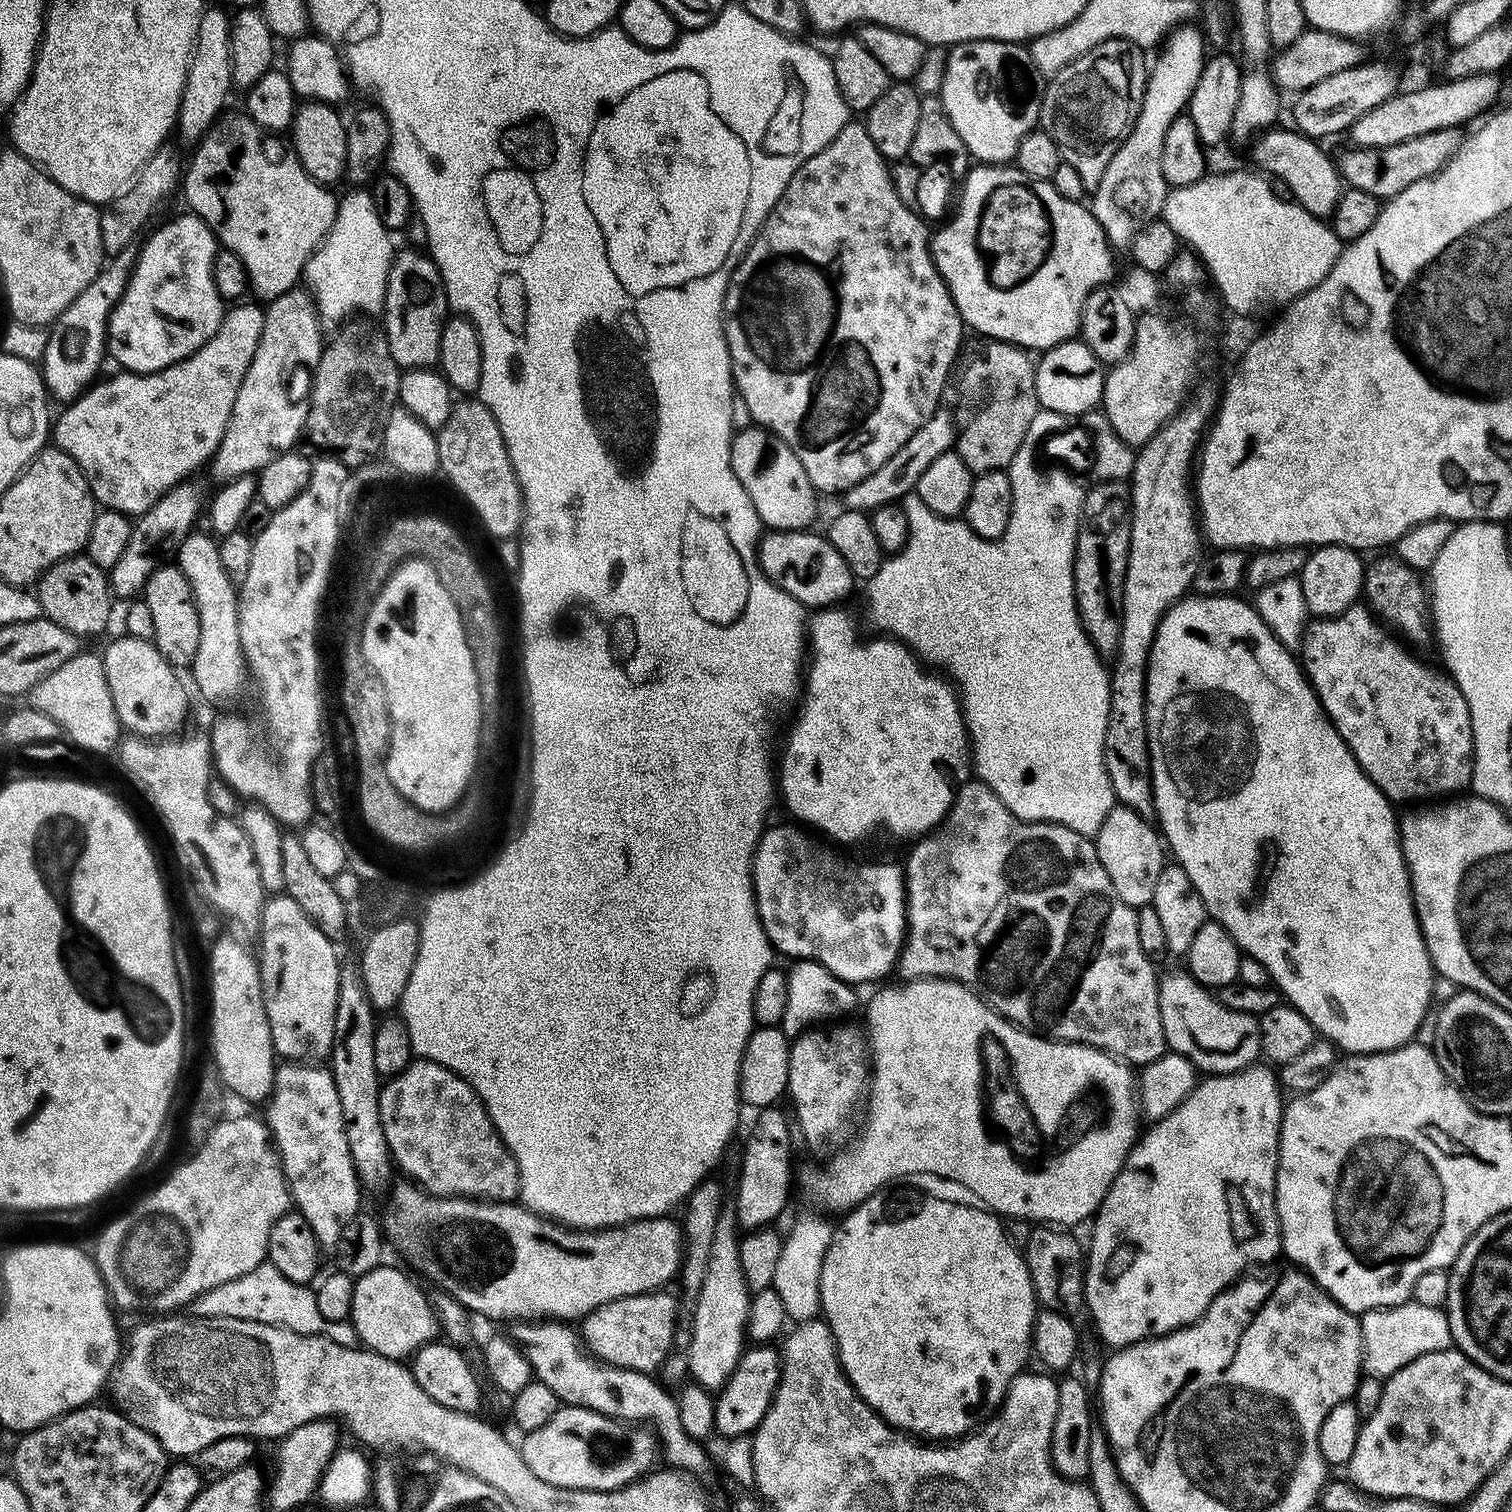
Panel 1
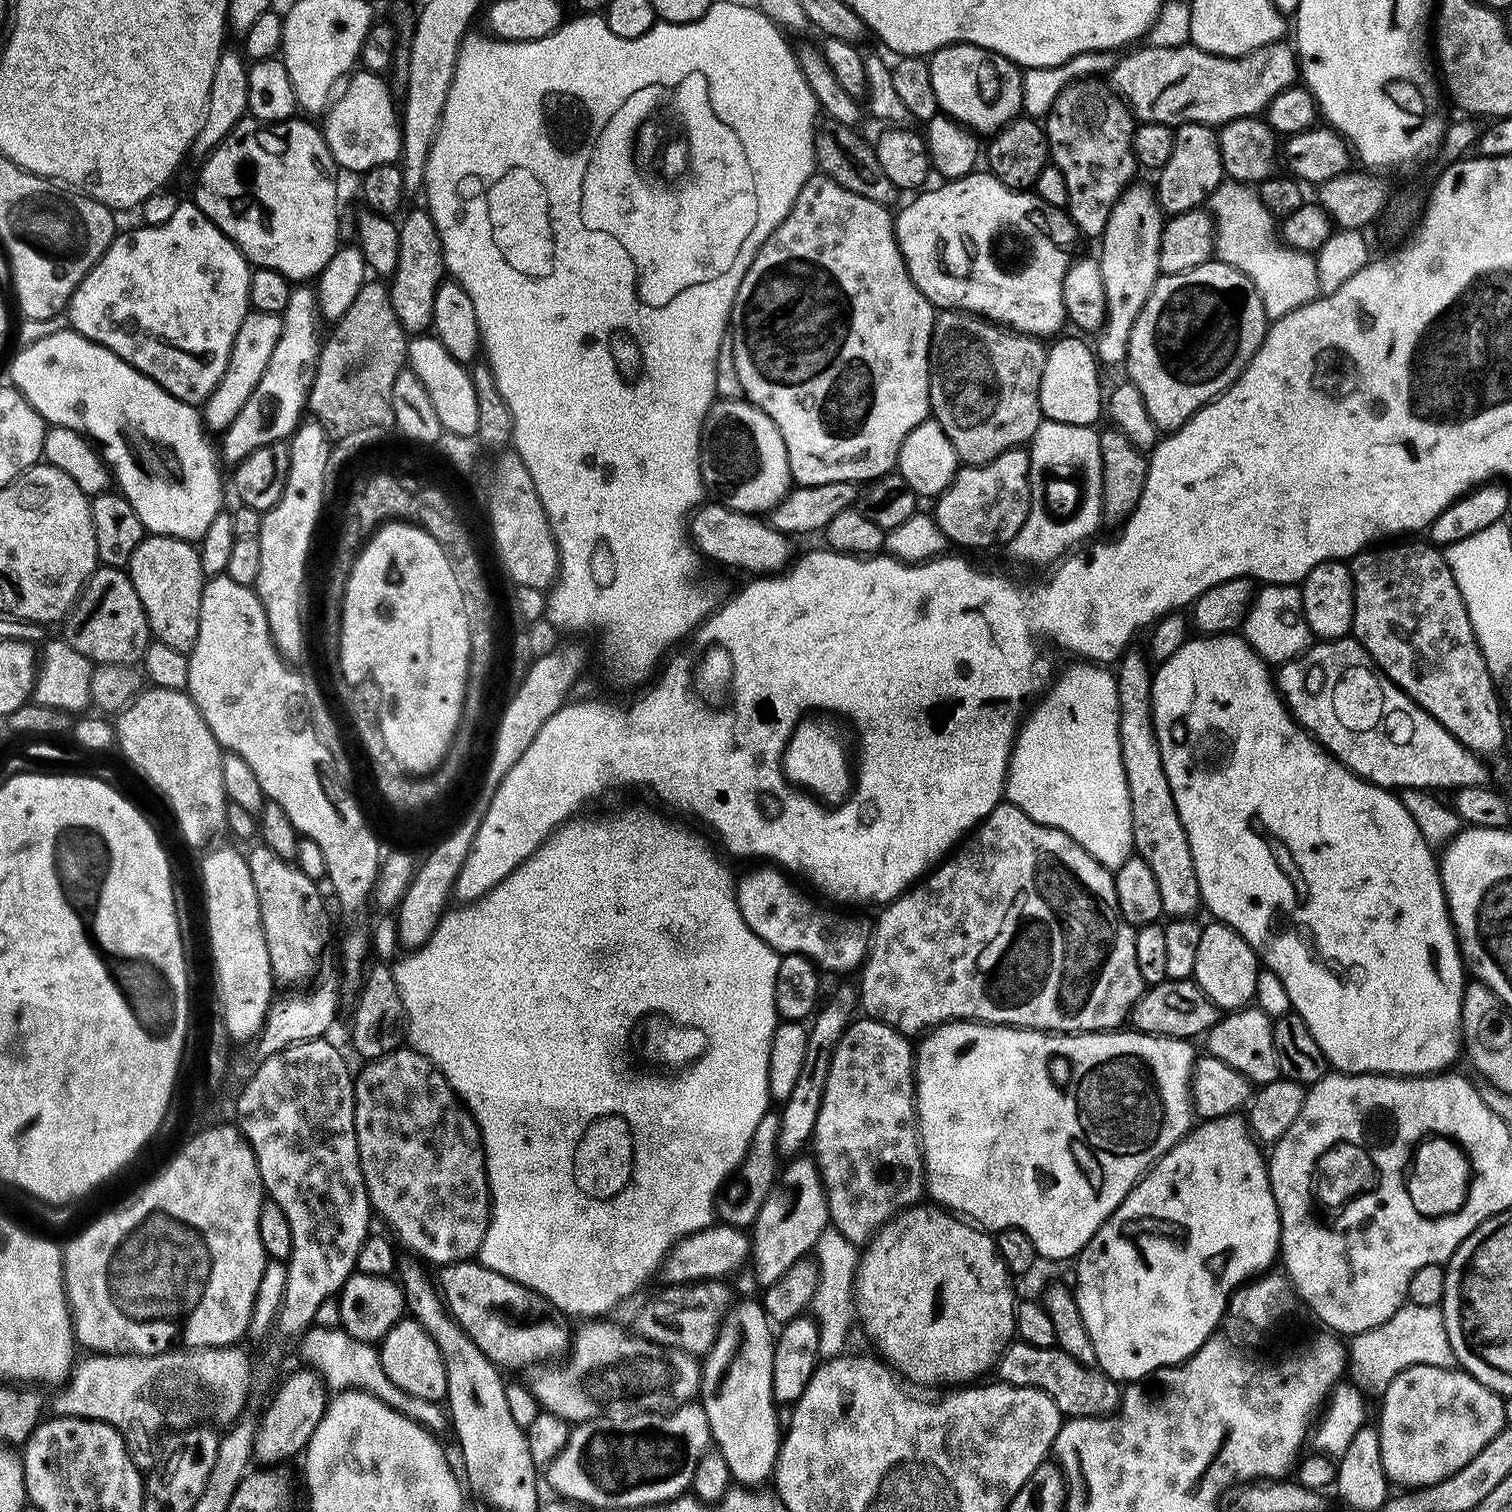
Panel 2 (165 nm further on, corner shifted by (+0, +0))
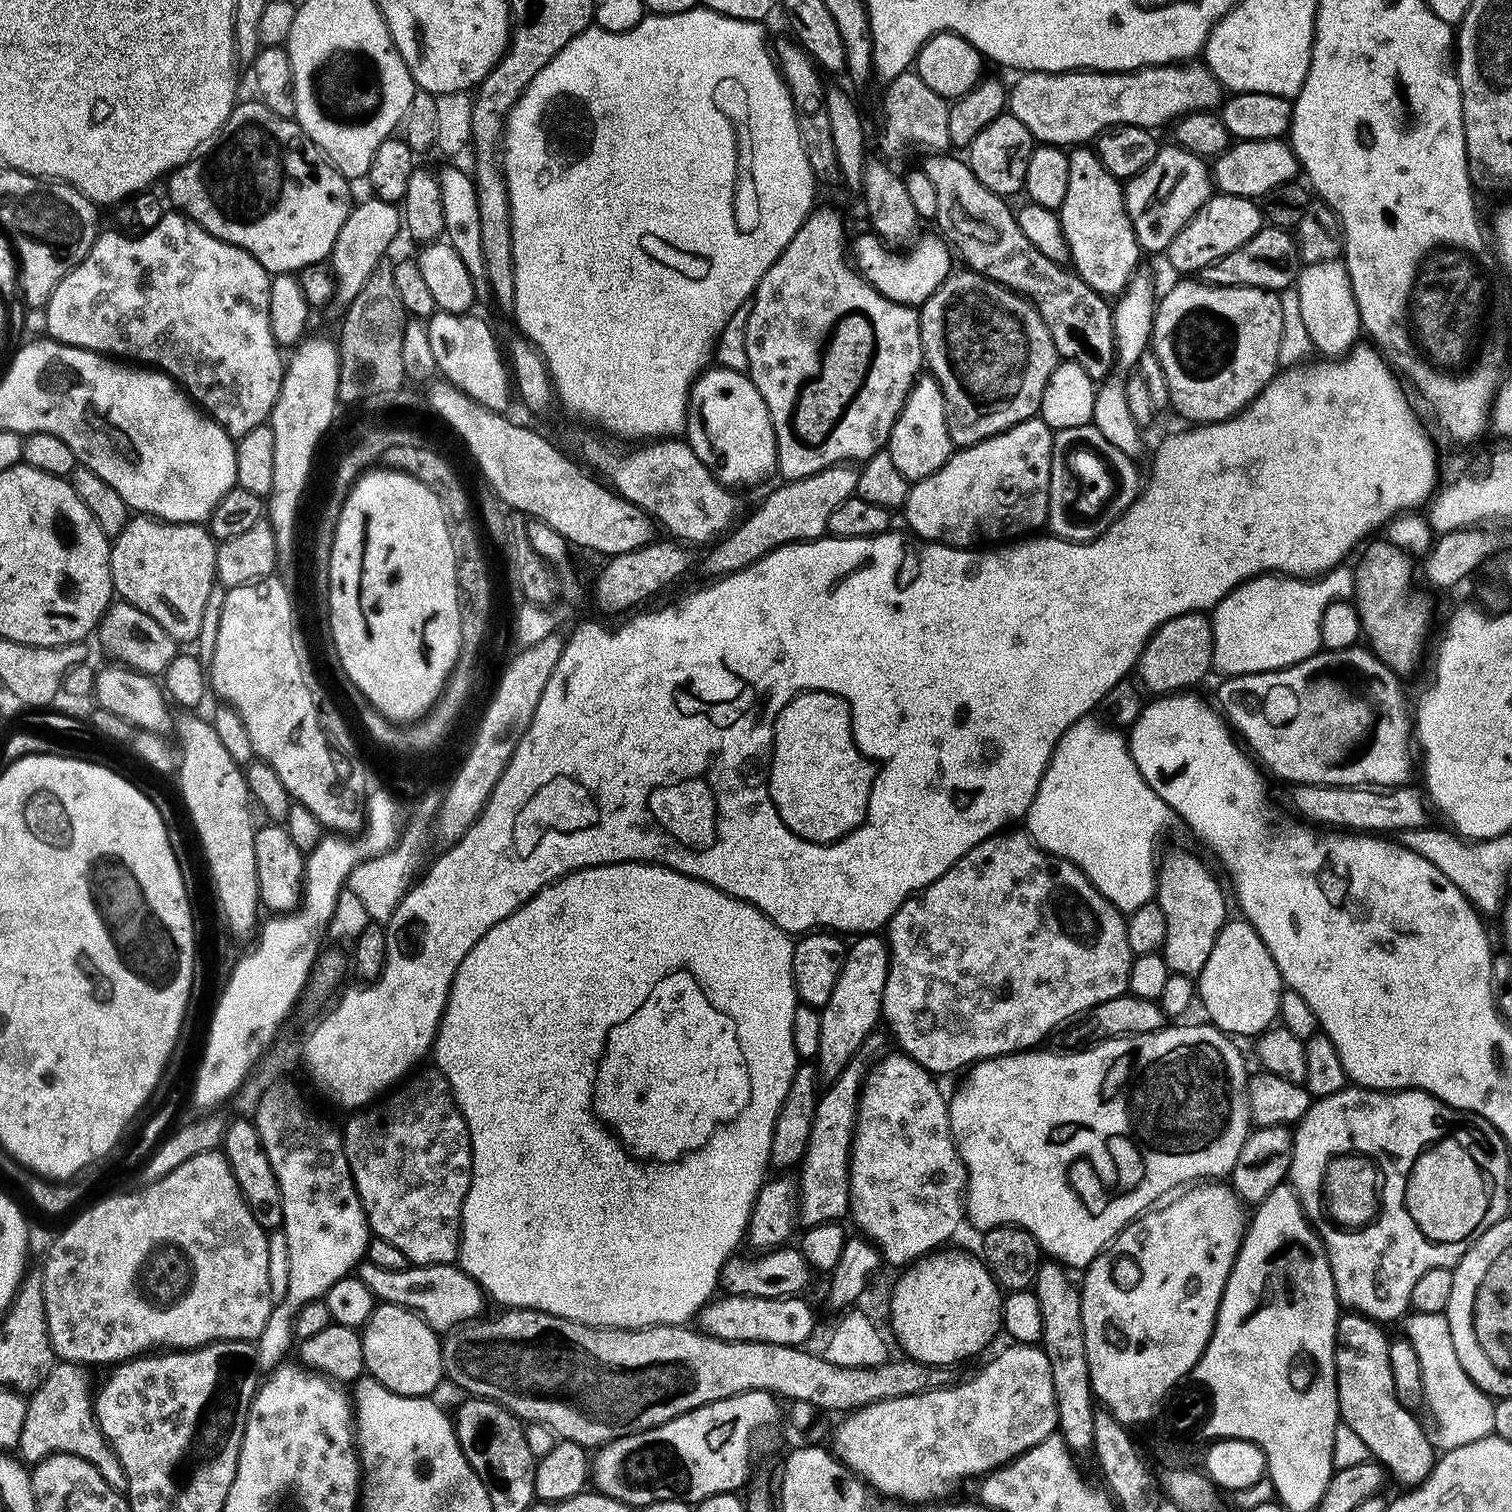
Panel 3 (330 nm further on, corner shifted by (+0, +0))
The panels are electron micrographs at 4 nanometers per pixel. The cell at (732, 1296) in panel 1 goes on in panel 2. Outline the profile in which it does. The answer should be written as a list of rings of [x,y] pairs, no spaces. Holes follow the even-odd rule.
[[[759,1299],[744,1300],[741,1304],[738,1302],[731,1305],[732,1313],[728,1316],[728,1321],[719,1325],[716,1341],[709,1346],[707,1352],[703,1353],[702,1363],[700,1366],[700,1391],[698,1393],[698,1403],[704,1409],[706,1418],[708,1419],[708,1431],[710,1433],[711,1443],[714,1445],[715,1451],[719,1452],[722,1458],[726,1458],[726,1466],[728,1467],[729,1477],[742,1486],[760,1486],[764,1479],[771,1477],[776,1471],[776,1459],[780,1453],[780,1441],[782,1439],[782,1424],[776,1421],[777,1405],[772,1399],[772,1370],[774,1368],[774,1328],[770,1323],[767,1314],[764,1312],[764,1305]]]

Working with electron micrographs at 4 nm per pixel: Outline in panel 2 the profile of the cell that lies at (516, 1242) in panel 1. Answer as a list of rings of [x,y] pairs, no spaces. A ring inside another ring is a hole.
[[[717,1223],[711,1228],[703,1228],[689,1236],[683,1236],[672,1245],[665,1255],[659,1269],[659,1275],[664,1275],[664,1284],[695,1284],[697,1282],[712,1282],[717,1278],[728,1278],[731,1272],[747,1265],[750,1260],[750,1236],[747,1231],[733,1228],[731,1224]]]

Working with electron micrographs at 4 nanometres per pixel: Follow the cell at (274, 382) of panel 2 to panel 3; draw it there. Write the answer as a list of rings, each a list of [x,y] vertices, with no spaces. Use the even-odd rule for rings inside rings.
[[[375,198],[367,199],[349,211],[332,247],[330,267],[336,277],[335,299],[341,300],[344,306],[360,293],[362,286],[366,286],[366,278],[370,278],[374,266],[389,255],[388,247],[395,242],[396,235],[402,232],[402,212],[397,205]]]

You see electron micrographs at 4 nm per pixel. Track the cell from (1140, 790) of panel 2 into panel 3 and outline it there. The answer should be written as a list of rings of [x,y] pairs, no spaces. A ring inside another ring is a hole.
[[[1172,852],[1161,859],[1156,873],[1155,903],[1159,904],[1162,914],[1166,914],[1166,938],[1162,955],[1168,964],[1169,973],[1182,976],[1199,977],[1206,966],[1206,958],[1210,958],[1210,950],[1214,950],[1214,942],[1222,930],[1225,920],[1229,919],[1228,904],[1224,901],[1224,892],[1212,872],[1192,852]]]

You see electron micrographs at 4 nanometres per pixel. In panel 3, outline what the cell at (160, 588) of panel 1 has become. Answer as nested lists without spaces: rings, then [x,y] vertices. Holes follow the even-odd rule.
[[[143,514],[133,515],[122,534],[111,541],[115,595],[154,618],[172,639],[199,641],[206,598],[217,583],[216,545],[203,523],[170,524]]]

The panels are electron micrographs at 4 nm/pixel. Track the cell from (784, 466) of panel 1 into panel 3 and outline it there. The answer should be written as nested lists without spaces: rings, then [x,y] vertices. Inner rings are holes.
[[[709,366],[697,376],[692,383],[692,392],[688,395],[688,422],[686,425],[686,442],[698,454],[698,458],[714,474],[719,484],[733,490],[741,490],[747,484],[756,484],[767,478],[776,467],[776,435],[772,419],[768,413],[762,394],[754,382],[743,372],[721,366]]]

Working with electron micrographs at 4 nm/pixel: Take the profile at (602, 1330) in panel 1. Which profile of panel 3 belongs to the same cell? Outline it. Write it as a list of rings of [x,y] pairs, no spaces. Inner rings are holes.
[[[721,1295],[704,1305],[698,1313],[699,1327],[719,1340],[765,1340],[767,1344],[807,1345],[816,1320],[804,1298],[767,1300],[761,1296]]]

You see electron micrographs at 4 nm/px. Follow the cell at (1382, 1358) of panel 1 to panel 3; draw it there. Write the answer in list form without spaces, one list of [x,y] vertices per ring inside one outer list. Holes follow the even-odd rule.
[[[1412,1312],[1403,1324],[1403,1335],[1414,1346],[1414,1354],[1418,1354],[1420,1381],[1424,1387],[1423,1403],[1432,1407],[1437,1422],[1444,1427],[1443,1447],[1466,1446],[1470,1442],[1478,1442],[1478,1438],[1493,1435],[1496,1409],[1493,1397],[1480,1389],[1466,1370],[1462,1370],[1462,1362],[1458,1362],[1458,1354],[1454,1354],[1454,1338],[1450,1338],[1447,1315],[1444,1312]]]

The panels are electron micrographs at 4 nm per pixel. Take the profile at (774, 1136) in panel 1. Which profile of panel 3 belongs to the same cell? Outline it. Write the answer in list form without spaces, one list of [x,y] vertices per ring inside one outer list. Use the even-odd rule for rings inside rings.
[[[860,934],[853,940],[856,941],[847,945],[838,982],[834,982],[834,990],[830,990],[830,1002],[820,1009],[822,1031],[814,1067],[817,1081],[824,1086],[834,1083],[848,1063],[857,1059],[865,1040],[877,1031],[876,1023],[879,1025],[882,1020],[882,990],[886,990],[888,973],[885,937],[880,934]]]

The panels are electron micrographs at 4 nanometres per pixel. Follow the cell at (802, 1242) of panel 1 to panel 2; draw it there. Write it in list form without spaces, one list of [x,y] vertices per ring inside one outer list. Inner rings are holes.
[[[831,1226],[824,1229],[814,1249],[816,1289],[810,1305],[811,1315],[820,1325],[820,1351],[825,1357],[839,1356],[845,1351],[848,1331],[854,1328],[854,1285],[858,1248]]]

